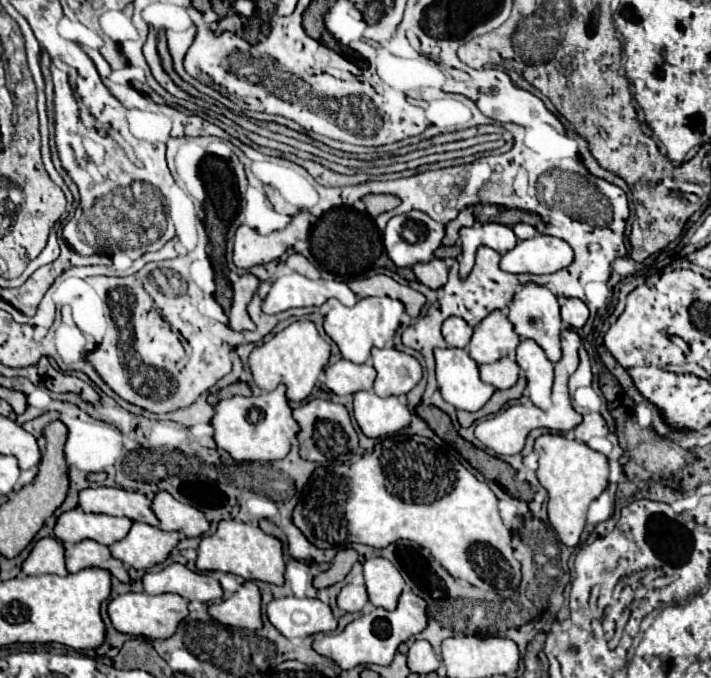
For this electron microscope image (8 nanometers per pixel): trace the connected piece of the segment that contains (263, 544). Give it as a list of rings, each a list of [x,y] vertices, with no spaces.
[[[223,520],[213,536],[205,536],[197,550],[197,570],[199,572],[229,572],[245,580],[261,580],[275,586],[283,586],[285,562],[283,544],[275,536],[265,534],[257,524],[245,524],[237,520]]]

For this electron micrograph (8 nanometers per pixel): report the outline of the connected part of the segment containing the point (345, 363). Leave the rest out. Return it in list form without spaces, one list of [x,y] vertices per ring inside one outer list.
[[[371,354],[369,360],[363,364],[353,364],[349,360],[339,360],[327,368],[325,386],[335,392],[337,396],[355,394],[361,390],[371,390],[375,382],[375,368],[373,368]]]

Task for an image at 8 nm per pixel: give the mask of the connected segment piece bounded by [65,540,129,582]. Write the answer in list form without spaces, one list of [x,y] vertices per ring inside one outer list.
[[[85,540],[79,544],[65,544],[65,558],[69,572],[79,572],[83,568],[103,568],[111,572],[117,580],[129,582],[129,574],[123,562],[113,558],[109,548],[99,542]]]

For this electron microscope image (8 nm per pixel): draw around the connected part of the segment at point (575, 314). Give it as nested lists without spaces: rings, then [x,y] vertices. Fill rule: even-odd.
[[[567,298],[561,304],[561,318],[571,328],[581,328],[589,318],[589,308],[579,298]]]

